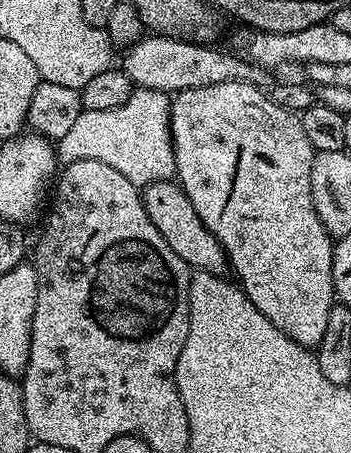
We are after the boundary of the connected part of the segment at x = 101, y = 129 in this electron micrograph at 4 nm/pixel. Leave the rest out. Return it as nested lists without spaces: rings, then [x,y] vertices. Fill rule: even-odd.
[[[136,87],[130,99],[126,99],[122,107],[114,107],[114,111],[84,109],[70,126],[70,131],[59,137],[55,150],[64,165],[78,159],[98,159],[98,163],[106,163],[114,167],[114,171],[126,175],[126,179],[137,187],[169,180],[176,171],[169,94]]]

